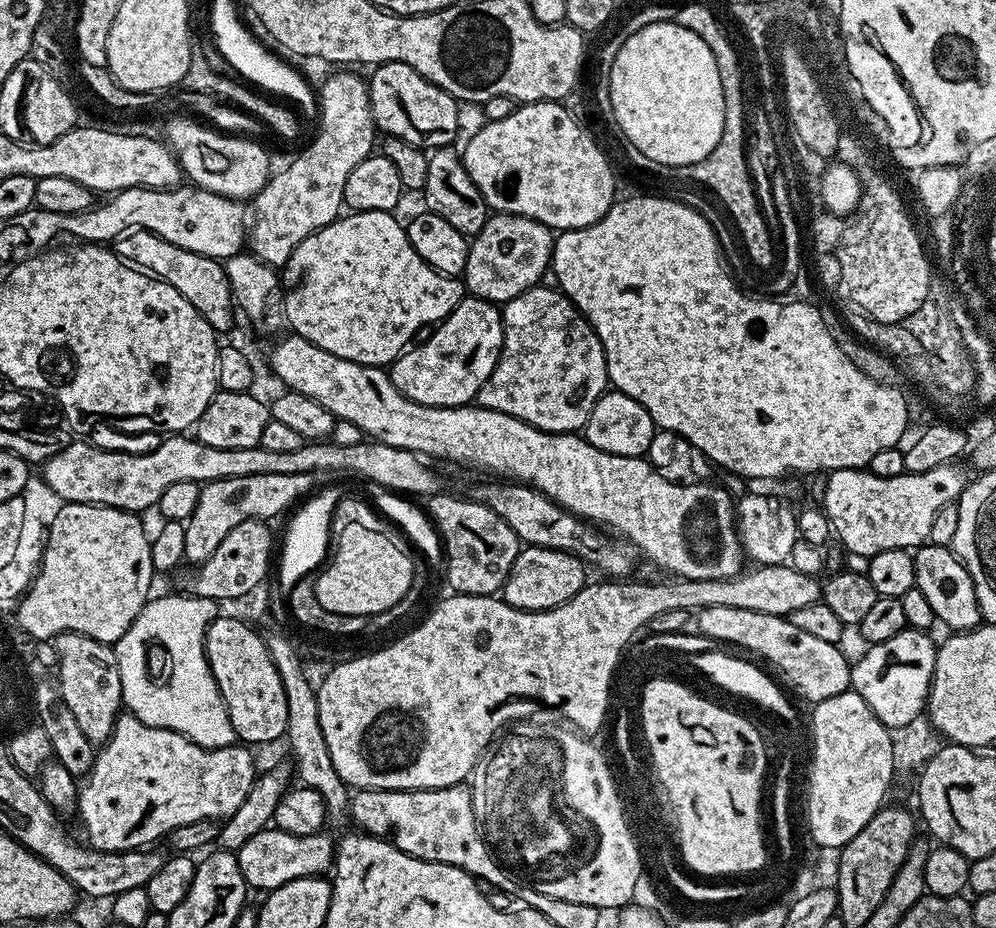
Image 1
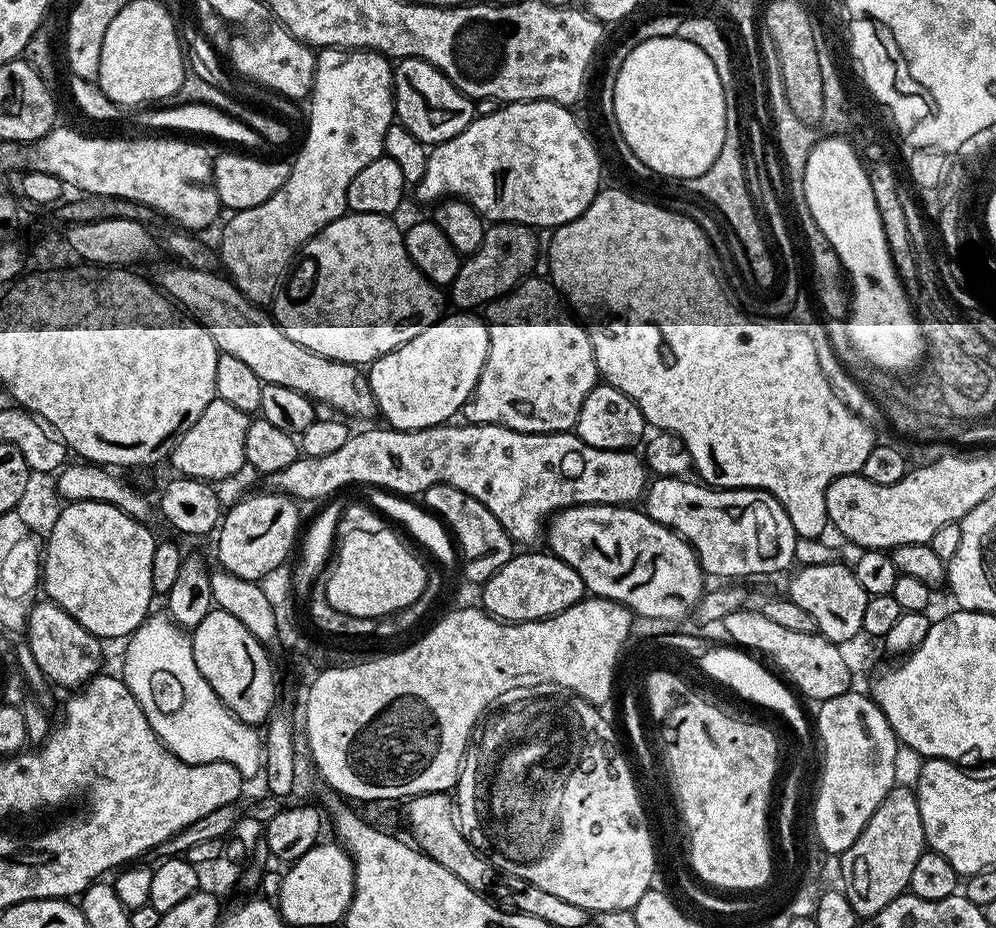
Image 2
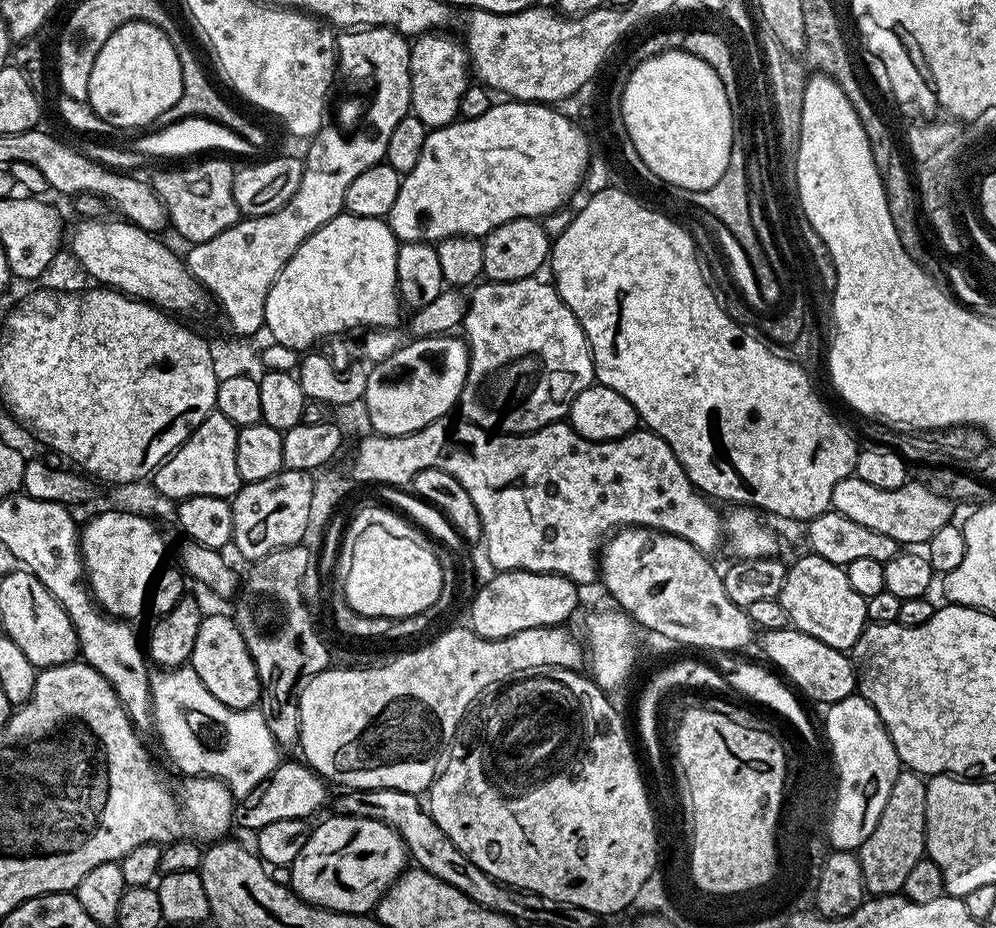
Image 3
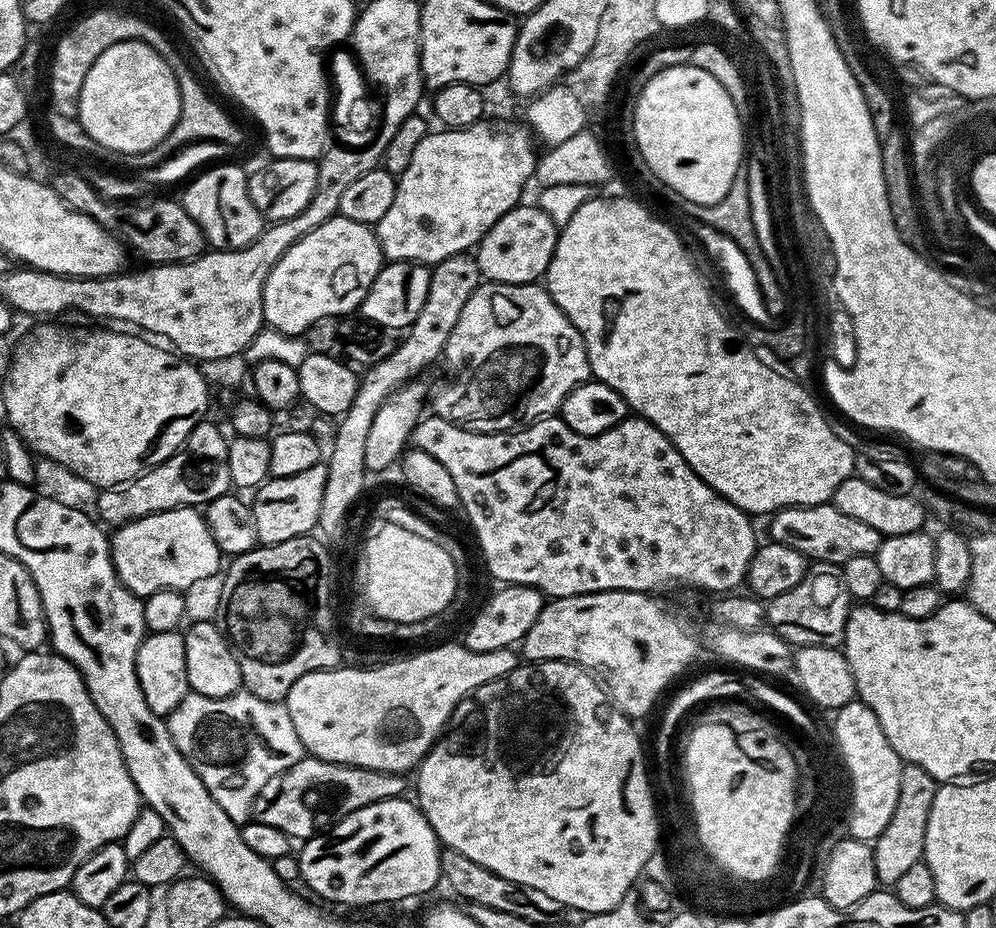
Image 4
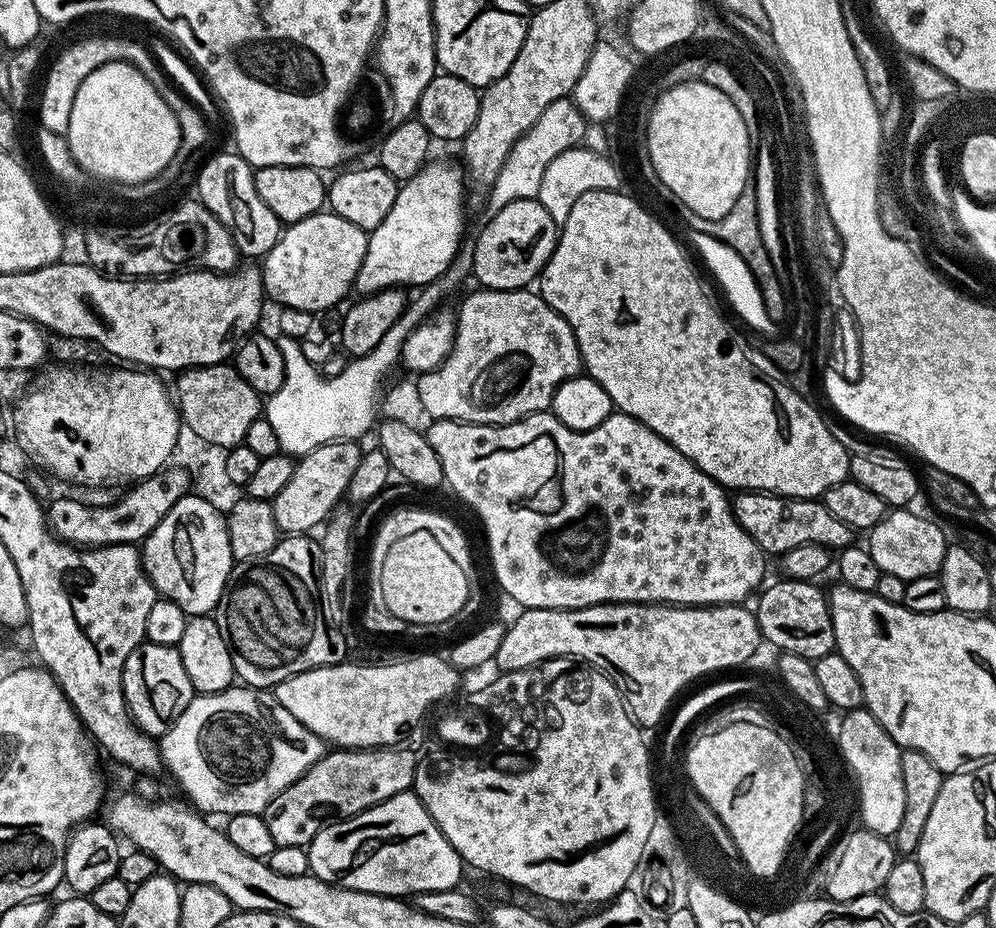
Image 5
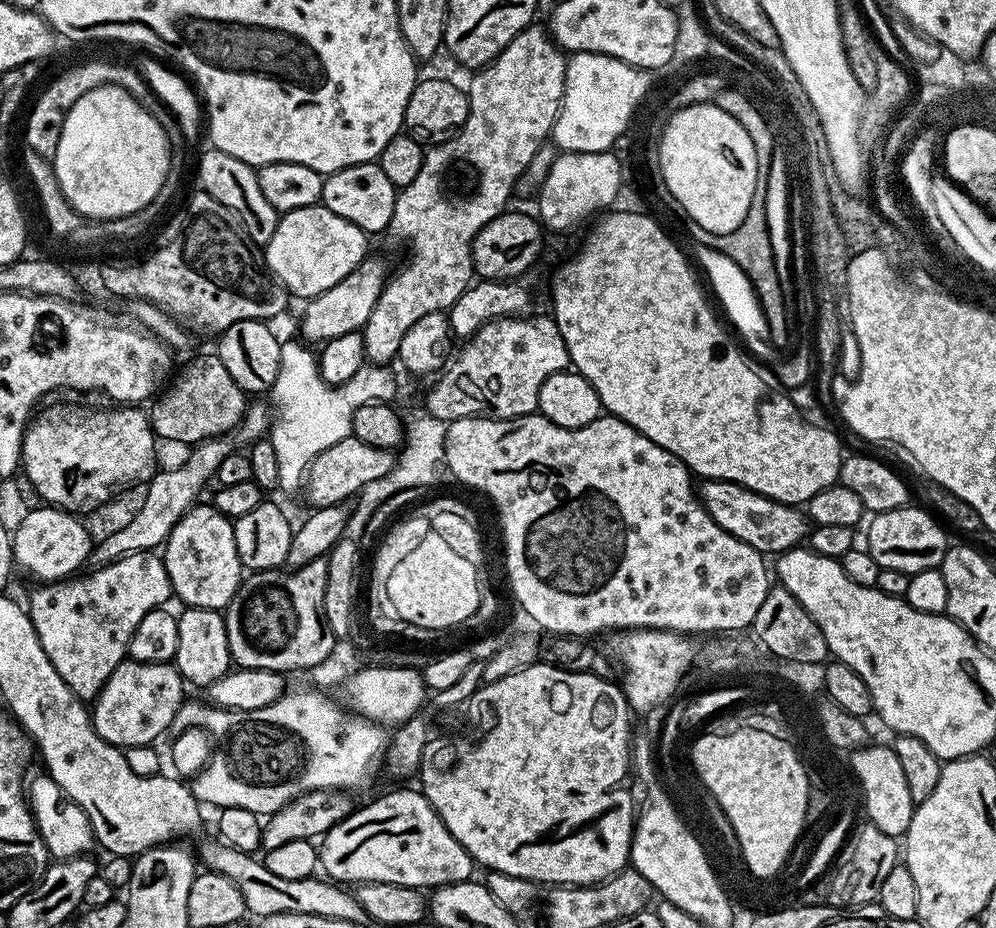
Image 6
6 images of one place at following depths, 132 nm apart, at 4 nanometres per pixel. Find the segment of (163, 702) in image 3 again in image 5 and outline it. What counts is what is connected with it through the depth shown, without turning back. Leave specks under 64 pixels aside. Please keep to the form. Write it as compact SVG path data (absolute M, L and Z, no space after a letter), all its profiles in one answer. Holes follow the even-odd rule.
M247 686L193 695L186 710L182 710L170 730L159 737L158 743L163 767L172 771L173 778L185 792L183 795L201 813L224 812L225 817L263 813L271 800L283 797L288 787L302 778L302 774L321 760L326 751L325 741L302 726L302 722L298 722L298 718L294 718L294 714L290 714L290 710L283 708L267 691Z

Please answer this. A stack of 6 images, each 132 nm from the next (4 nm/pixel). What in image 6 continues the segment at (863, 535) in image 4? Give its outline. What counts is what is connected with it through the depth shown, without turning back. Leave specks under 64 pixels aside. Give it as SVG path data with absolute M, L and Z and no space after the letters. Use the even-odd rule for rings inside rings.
M704 480L701 485L698 495L710 518L714 518L714 522L722 526L726 534L754 546L754 550L779 554L805 543L810 532L810 521L797 505L771 500L729 480Z

